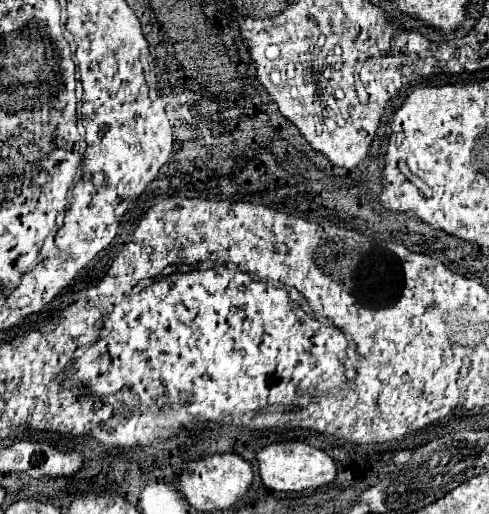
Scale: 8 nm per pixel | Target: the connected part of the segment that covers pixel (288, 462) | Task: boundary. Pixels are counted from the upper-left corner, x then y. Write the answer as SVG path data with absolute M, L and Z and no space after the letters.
M304 442L268 444L256 454L256 460L258 460L258 472L264 486L280 492L300 492L308 488L320 488L324 484L334 482L336 478L334 460L324 450L308 446Z

